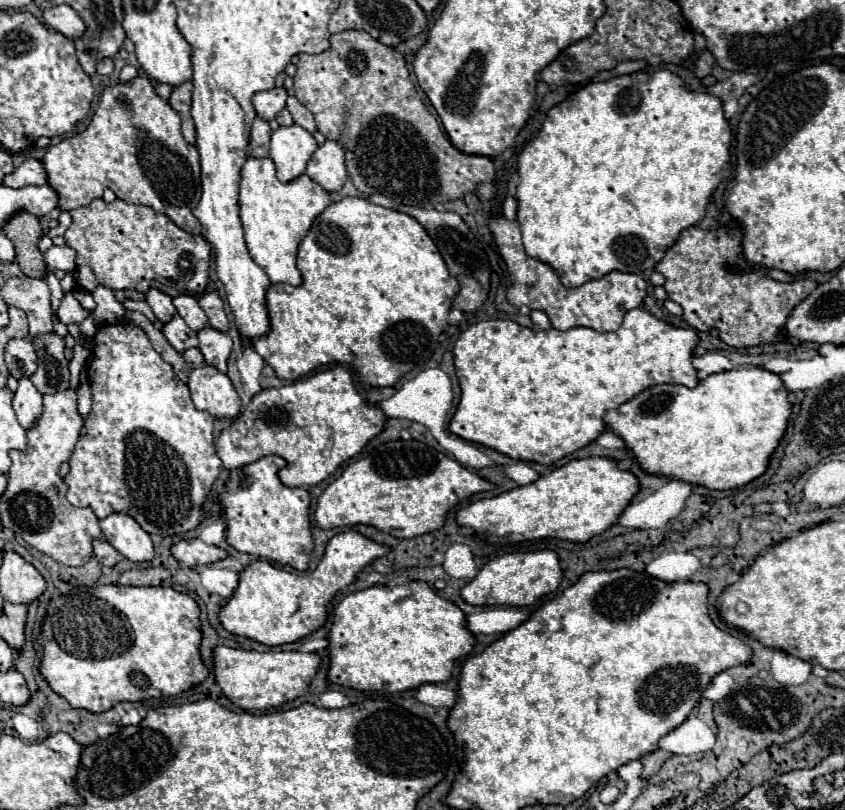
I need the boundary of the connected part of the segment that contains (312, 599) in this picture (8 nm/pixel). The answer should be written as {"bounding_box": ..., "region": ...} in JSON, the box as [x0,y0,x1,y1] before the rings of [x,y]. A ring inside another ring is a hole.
{"bounding_box":[220,531,390,647],"region":[[[346,531],[330,539],[326,545],[326,555],[314,571],[290,573],[274,567],[270,561],[254,561],[240,573],[238,589],[224,603],[220,621],[226,631],[250,637],[268,647],[304,639],[326,623],[330,599],[340,589],[346,589],[350,583],[354,583],[364,567],[386,553],[390,553],[388,545],[376,543],[356,531]]]}

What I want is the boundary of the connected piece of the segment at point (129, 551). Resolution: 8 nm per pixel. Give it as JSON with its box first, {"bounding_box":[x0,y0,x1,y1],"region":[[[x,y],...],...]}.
{"bounding_box":[100,513,154,563],"region":[[[112,513],[100,521],[100,527],[104,531],[106,541],[110,541],[110,545],[122,557],[134,563],[154,559],[154,547],[150,535],[130,515]]]}

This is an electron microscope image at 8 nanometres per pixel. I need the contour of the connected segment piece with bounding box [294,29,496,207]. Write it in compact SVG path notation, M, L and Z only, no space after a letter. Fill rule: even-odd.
M348 29L330 36L330 48L318 55L302 53L294 75L294 97L314 115L318 131L346 149L348 175L356 189L370 195L386 195L396 203L430 207L452 199L462 199L484 181L494 181L496 169L490 157L468 155L458 151L446 133L442 133L436 117L418 97L406 59L392 47L382 45L366 31Z

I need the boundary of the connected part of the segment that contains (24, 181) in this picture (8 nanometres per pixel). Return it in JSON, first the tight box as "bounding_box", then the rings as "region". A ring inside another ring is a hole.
{"bounding_box":[4,159,48,189],"region":[[[26,159],[18,169],[14,169],[8,177],[4,177],[4,185],[12,189],[28,187],[28,185],[46,185],[48,177],[40,161]]]}

